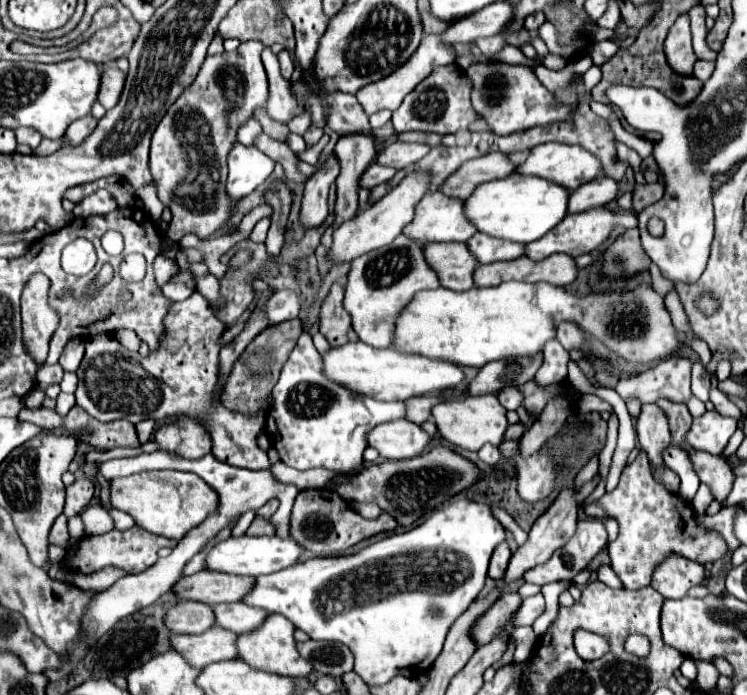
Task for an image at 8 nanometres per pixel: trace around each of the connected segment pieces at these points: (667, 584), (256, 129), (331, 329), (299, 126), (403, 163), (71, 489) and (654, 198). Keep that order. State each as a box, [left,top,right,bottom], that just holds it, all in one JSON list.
[[651,555,705,599],[239,119,263,147],[319,283,357,347],[289,113,311,135],[377,141,431,169],[65,477,95,517],[633,183,663,213]]

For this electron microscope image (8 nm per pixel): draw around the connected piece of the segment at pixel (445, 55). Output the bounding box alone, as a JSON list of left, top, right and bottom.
[355,35,455,115]

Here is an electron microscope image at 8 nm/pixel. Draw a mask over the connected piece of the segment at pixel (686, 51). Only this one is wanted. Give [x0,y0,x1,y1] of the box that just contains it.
[665,15,697,75]

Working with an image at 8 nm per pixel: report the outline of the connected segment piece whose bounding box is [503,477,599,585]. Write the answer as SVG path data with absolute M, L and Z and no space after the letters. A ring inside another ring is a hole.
M595 477L591 483L583 485L579 493L575 493L575 489L565 489L565 491L559 493L559 497L555 499L555 503L553 503L553 505L551 505L551 507L549 507L549 509L535 521L535 525L531 527L527 543L521 545L521 547L511 555L509 567L507 567L505 577L503 577L503 579L505 579L505 585L511 585L513 581L521 579L523 573L529 571L531 567L545 563L545 561L547 561L559 547L563 547L563 545L571 539L571 535L575 533L575 525L577 525L577 505L579 505L579 503L581 503L581 501L595 489L597 481L599 481L599 479Z

